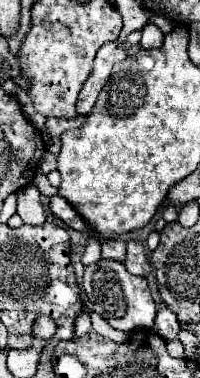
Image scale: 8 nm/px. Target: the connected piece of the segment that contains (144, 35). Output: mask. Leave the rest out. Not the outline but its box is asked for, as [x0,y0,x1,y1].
[141,22,163,48]

